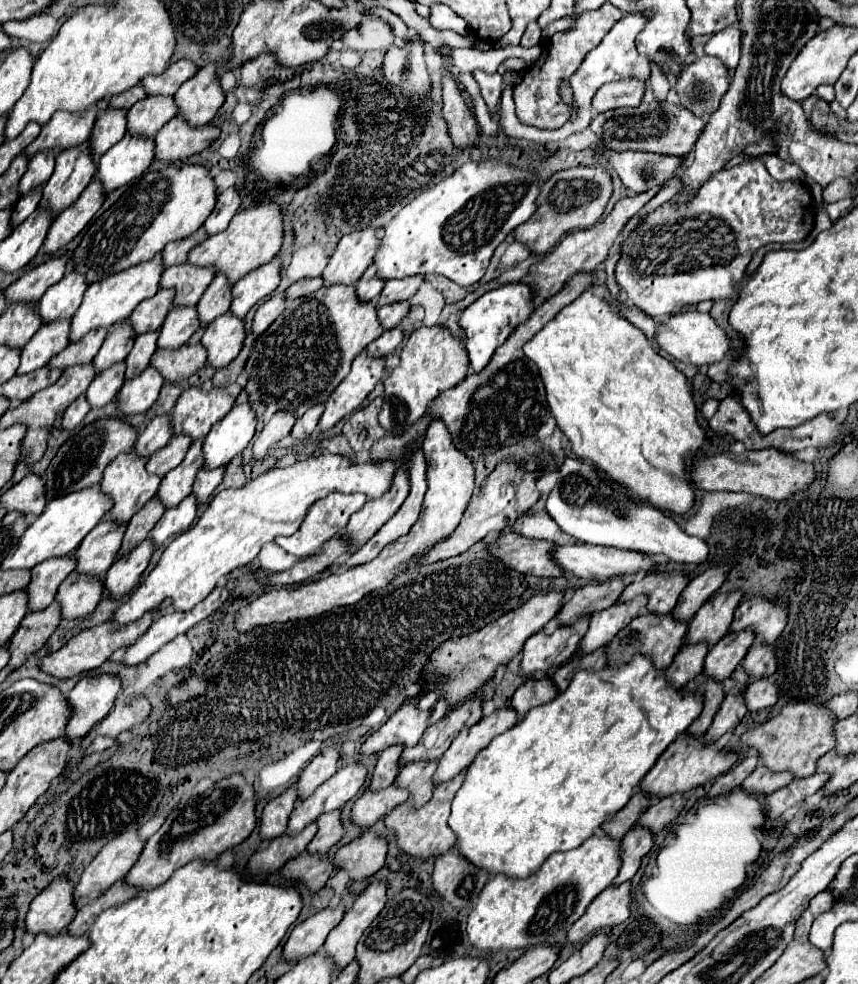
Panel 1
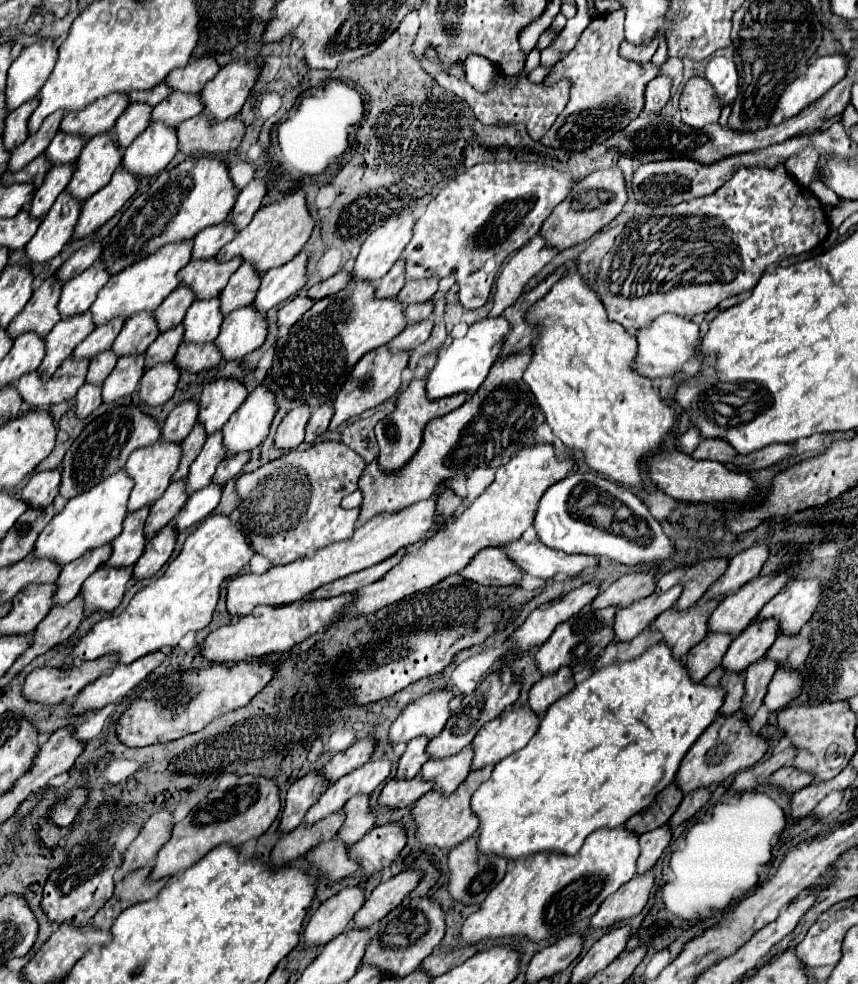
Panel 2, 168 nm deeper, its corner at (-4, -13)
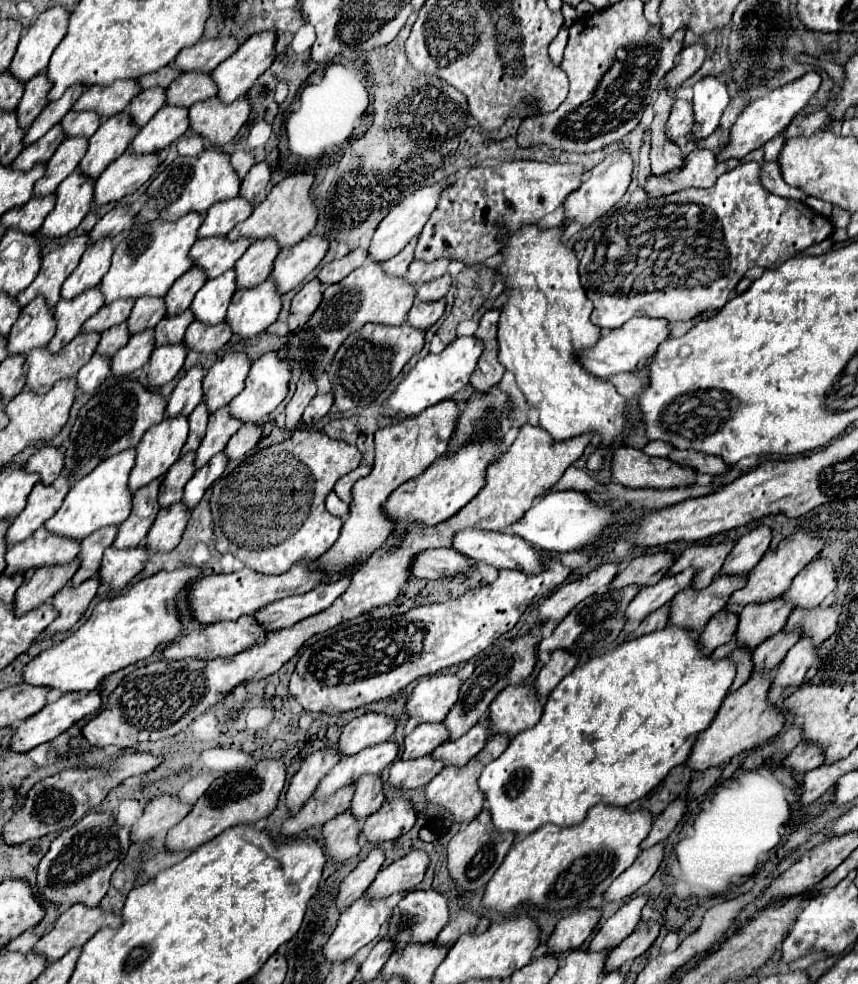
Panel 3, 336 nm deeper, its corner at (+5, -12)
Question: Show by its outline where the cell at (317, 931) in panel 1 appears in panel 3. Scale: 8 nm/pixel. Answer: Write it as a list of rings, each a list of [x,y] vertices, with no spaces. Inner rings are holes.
[[[374,847],[364,861],[358,863],[358,867],[342,881],[340,893],[338,893],[338,907],[350,907],[358,897],[366,893],[366,889],[372,885],[374,877],[382,869],[384,863],[384,851],[380,847]]]

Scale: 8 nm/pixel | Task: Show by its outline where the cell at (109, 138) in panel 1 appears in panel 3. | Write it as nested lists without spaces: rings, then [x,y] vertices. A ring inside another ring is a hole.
[[[152,87],[132,99],[130,115],[138,127],[144,127],[164,105],[166,105],[166,89]]]

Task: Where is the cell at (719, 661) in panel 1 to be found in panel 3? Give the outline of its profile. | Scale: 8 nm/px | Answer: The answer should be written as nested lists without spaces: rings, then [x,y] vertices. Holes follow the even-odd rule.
[[[782,597],[768,603],[748,603],[740,613],[740,625],[736,633],[736,641],[748,647],[758,647],[770,635],[778,633],[794,605]]]

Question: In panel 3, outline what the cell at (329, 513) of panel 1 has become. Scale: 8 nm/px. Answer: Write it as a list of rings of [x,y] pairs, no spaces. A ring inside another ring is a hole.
[[[294,429],[284,441],[242,459],[228,475],[212,485],[210,511],[214,517],[216,549],[232,553],[246,567],[266,573],[286,573],[298,561],[314,561],[338,539],[342,519],[326,511],[324,499],[334,483],[362,461],[358,447],[330,439],[320,429]],[[310,475],[314,499],[310,505]]]

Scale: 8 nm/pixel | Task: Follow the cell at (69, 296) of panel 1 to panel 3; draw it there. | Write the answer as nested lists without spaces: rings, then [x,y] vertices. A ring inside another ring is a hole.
[[[110,237],[94,241],[80,259],[80,265],[70,273],[62,285],[62,299],[72,299],[88,287],[96,287],[110,267],[114,245]]]

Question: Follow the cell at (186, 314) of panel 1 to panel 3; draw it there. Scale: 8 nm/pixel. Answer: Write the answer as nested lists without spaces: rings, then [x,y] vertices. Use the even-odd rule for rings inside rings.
[[[230,269],[216,279],[208,279],[208,283],[196,293],[190,309],[196,319],[206,325],[218,325],[226,317],[226,307],[236,291],[236,271]]]

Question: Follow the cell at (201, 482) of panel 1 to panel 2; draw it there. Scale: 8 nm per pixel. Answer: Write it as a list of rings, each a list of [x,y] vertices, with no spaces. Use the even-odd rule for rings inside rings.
[[[241,452],[241,454],[237,454],[237,456],[233,456],[233,458],[225,458],[219,466],[217,466],[217,472],[215,472],[215,476],[213,476],[213,484],[219,484],[221,488],[229,482],[229,480],[233,480],[233,478],[237,478],[237,474],[241,472],[241,468],[245,466],[249,462],[249,454],[247,452]]]

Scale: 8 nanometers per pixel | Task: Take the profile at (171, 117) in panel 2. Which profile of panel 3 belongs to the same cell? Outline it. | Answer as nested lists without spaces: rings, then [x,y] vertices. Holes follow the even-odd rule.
[[[190,71],[182,73],[170,87],[168,87],[168,105],[190,107],[198,101],[204,101],[216,95],[218,87],[214,79],[210,79],[212,71]]]

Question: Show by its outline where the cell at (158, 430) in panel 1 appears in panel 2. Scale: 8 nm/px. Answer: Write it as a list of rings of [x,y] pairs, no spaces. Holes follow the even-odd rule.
[[[187,400],[181,402],[163,422],[163,430],[161,430],[161,442],[173,442],[173,444],[181,444],[187,434],[193,430],[195,422],[197,422],[197,414],[199,414],[199,406],[195,400]]]

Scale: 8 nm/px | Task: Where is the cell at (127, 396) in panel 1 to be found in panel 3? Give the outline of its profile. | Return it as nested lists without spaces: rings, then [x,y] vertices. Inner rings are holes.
[[[182,343],[156,347],[148,363],[148,385],[152,389],[158,389],[160,385],[172,381],[182,369],[186,353],[188,351],[186,347],[182,347]]]

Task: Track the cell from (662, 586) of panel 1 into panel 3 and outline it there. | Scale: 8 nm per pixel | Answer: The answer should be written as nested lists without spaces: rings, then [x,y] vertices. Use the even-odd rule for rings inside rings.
[[[724,541],[718,545],[690,545],[674,563],[674,567],[670,569],[670,575],[680,573],[682,569],[688,567],[696,567],[698,575],[692,581],[694,589],[704,589],[708,587],[708,583],[720,573],[724,559],[728,557],[728,553],[732,551],[734,541]]]

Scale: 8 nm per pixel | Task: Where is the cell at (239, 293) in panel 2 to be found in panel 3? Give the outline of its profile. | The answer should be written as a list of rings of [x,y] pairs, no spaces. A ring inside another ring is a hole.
[[[274,239],[254,241],[234,267],[238,277],[238,289],[256,287],[262,281],[266,281],[278,253],[280,253],[280,247],[278,243],[274,243]]]

